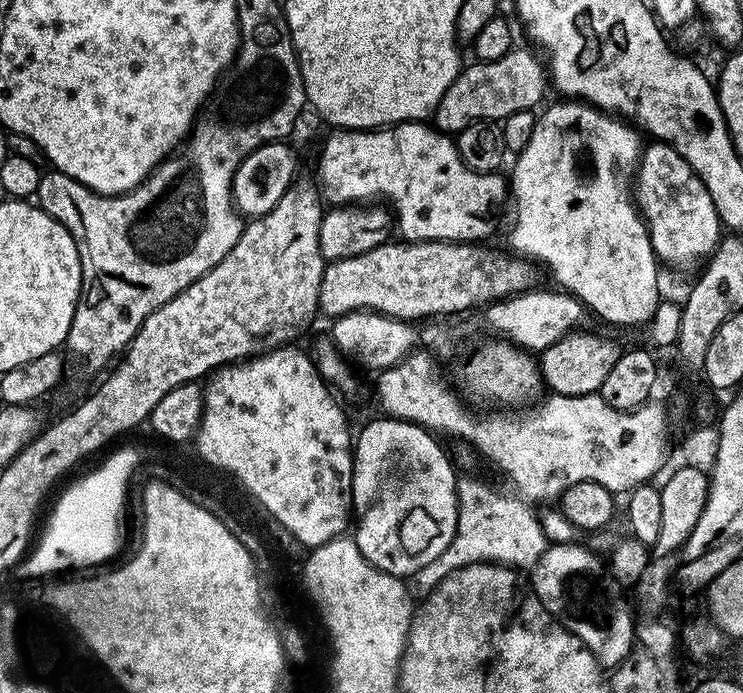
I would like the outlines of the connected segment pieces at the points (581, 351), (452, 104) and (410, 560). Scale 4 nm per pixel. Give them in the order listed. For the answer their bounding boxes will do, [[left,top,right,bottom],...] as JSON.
[[539,330,622,396],[434,46,550,134],[352,418,458,578]]

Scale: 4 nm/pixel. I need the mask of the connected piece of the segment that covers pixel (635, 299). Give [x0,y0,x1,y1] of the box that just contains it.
[507,98,661,325]

